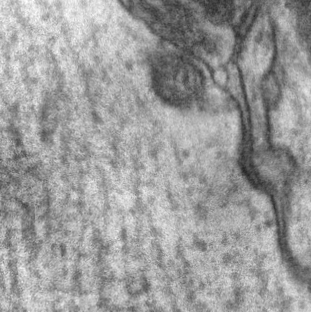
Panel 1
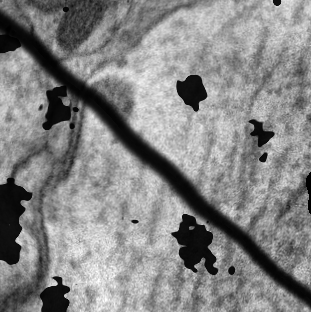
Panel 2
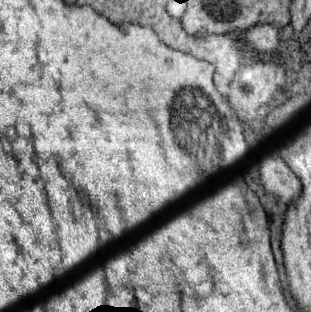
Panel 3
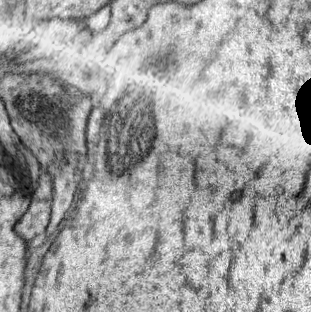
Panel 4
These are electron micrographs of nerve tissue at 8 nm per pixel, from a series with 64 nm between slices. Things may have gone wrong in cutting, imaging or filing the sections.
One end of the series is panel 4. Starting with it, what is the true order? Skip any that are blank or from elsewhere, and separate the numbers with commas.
4, 3, 2, 1

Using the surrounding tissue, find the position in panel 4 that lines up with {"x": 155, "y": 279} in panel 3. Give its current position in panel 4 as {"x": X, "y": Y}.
{"x": 155, "y": 294}

